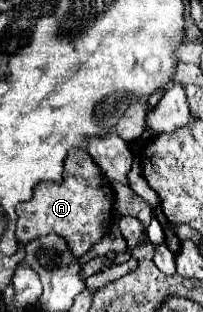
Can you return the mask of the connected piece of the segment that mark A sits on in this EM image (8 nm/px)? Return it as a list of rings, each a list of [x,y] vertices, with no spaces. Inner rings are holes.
[[[74,150],[64,160],[64,182],[40,182],[34,188],[32,200],[18,206],[16,212],[16,240],[20,246],[46,234],[58,234],[68,242],[74,258],[80,258],[102,240],[108,226],[114,222],[114,188],[86,150]]]

